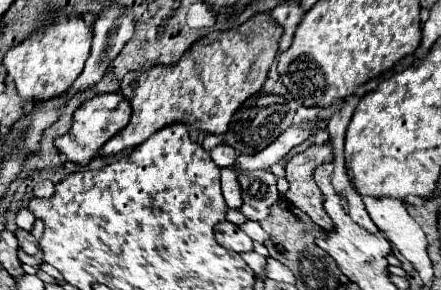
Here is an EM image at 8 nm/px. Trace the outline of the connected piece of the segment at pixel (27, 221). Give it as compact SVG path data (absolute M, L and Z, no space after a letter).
M22 208L20 212L18 212L18 216L16 216L16 224L18 224L18 228L22 228L22 230L26 230L26 232L30 232L32 228L34 228L34 214L30 212L30 210L26 210L26 208Z

